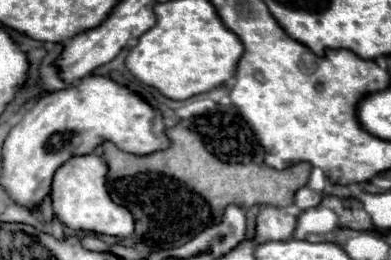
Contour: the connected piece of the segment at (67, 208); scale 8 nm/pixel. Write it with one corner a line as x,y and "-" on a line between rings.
78,155
70,157
64,165
58,167
52,181
52,207
58,221
76,231
90,231
98,235
112,237
130,237
134,233
134,217
126,207
116,205
106,191
106,173
108,167
102,157

